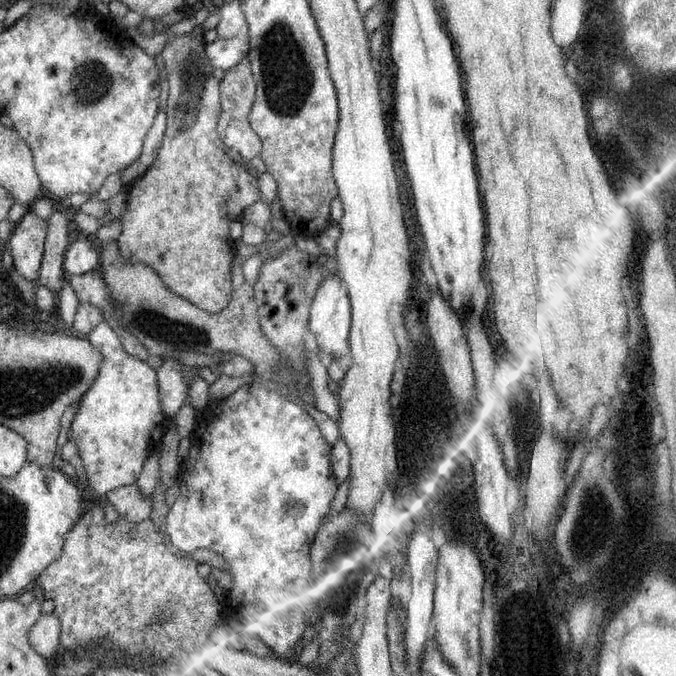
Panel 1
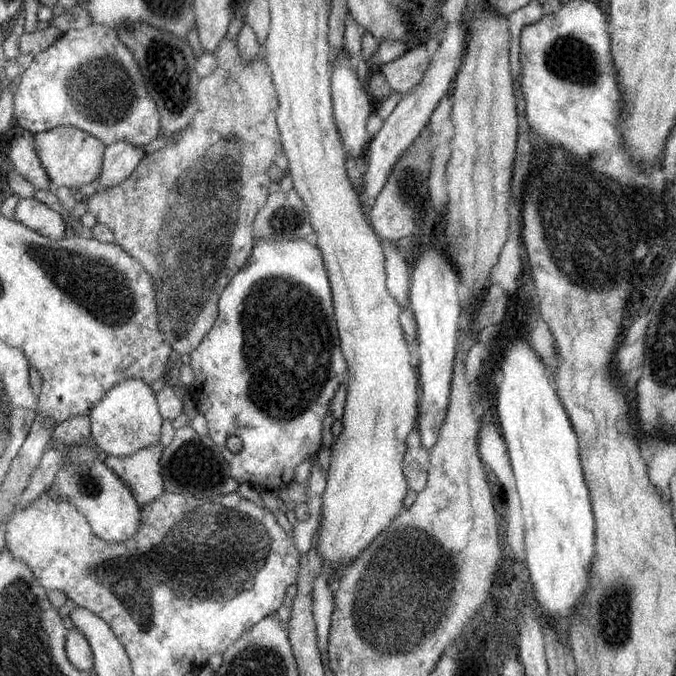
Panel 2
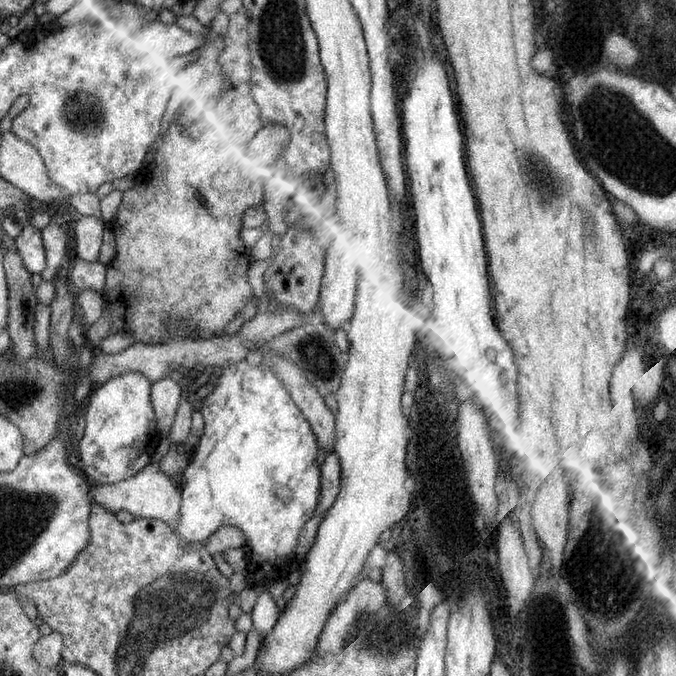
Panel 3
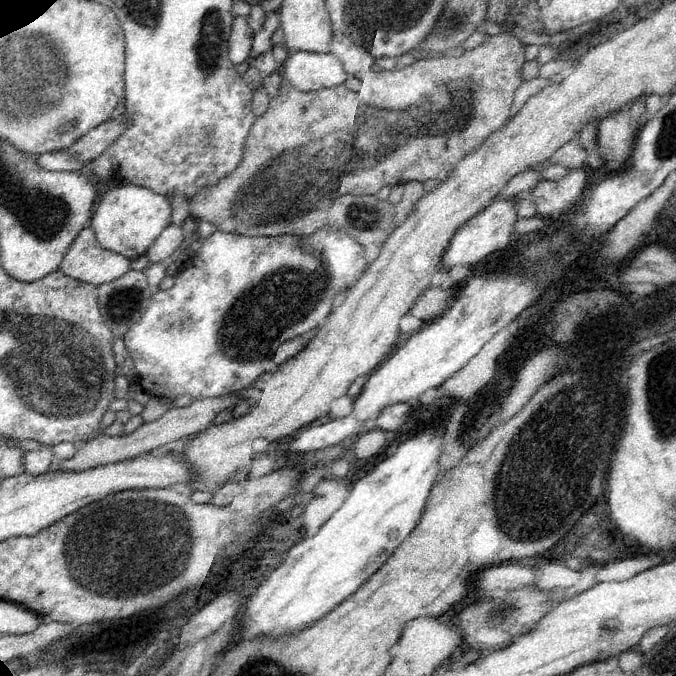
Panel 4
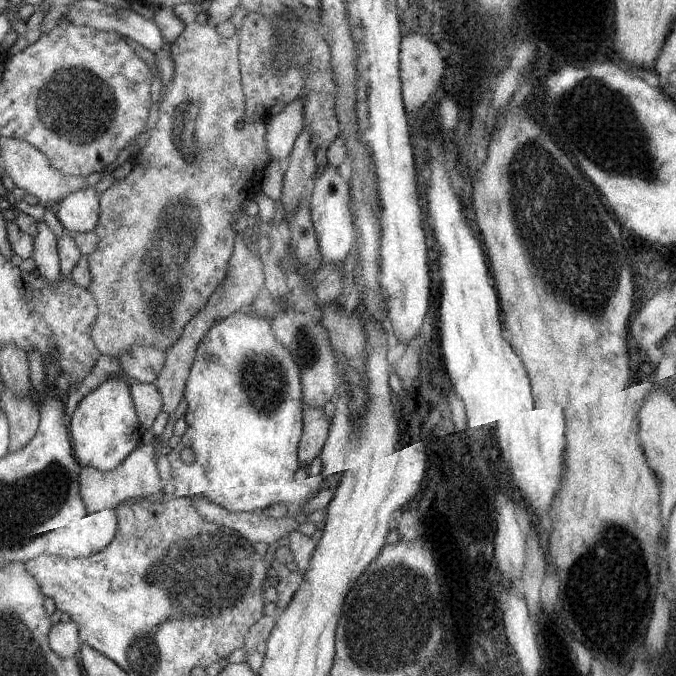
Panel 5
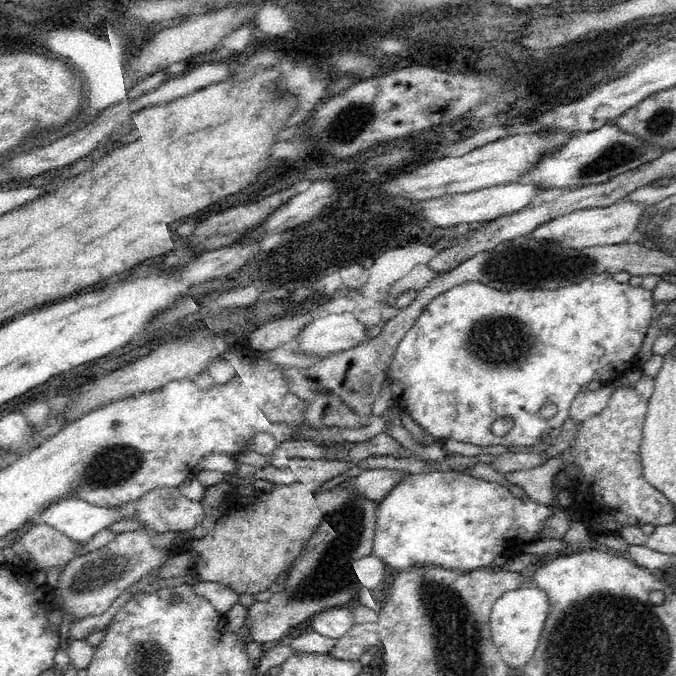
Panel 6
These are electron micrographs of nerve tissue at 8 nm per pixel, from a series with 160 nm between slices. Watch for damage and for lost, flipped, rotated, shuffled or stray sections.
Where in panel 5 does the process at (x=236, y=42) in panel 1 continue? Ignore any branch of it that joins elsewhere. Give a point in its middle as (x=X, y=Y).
(x=91, y=13)

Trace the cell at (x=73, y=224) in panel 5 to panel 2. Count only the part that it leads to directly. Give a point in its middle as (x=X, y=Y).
(x=121, y=159)

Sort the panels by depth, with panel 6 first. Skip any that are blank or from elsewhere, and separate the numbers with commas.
6, 1, 3, 5, 4, 2

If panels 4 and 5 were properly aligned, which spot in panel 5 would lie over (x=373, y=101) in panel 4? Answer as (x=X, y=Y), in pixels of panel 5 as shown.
(x=160, y=187)

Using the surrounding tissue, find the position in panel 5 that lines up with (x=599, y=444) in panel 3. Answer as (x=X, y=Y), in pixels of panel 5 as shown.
(x=610, y=454)

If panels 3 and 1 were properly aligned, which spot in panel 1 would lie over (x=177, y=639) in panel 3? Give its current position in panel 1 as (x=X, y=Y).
(x=176, y=640)

